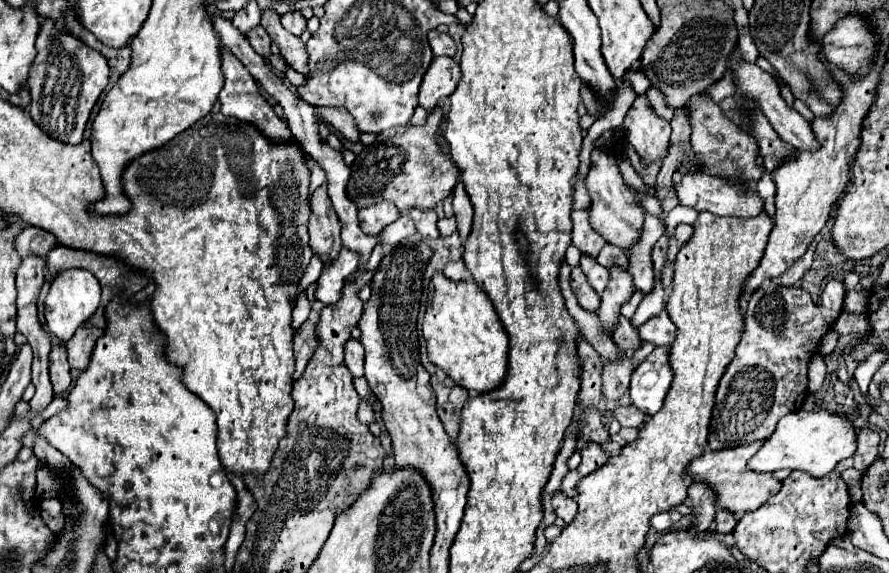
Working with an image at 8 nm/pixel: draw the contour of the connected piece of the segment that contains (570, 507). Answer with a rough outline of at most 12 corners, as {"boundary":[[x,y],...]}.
{"boundary":[[553,496],[553,508],[565,524],[575,518],[577,502],[563,496]]}

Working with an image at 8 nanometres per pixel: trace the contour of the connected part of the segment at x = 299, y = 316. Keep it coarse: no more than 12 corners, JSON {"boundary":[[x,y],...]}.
{"boundary":[[306,291],[298,295],[292,326],[298,329],[308,318],[311,304]]}

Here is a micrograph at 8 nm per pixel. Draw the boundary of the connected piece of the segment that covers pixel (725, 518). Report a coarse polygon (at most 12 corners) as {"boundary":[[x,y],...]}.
{"boundary":[[719,508],[717,534],[729,534],[737,526],[737,516]]}

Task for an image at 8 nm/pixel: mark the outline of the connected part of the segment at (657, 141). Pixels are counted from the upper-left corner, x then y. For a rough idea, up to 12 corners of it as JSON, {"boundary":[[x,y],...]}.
{"boundary":[[637,96],[623,122],[643,160],[665,158],[671,126]]}

